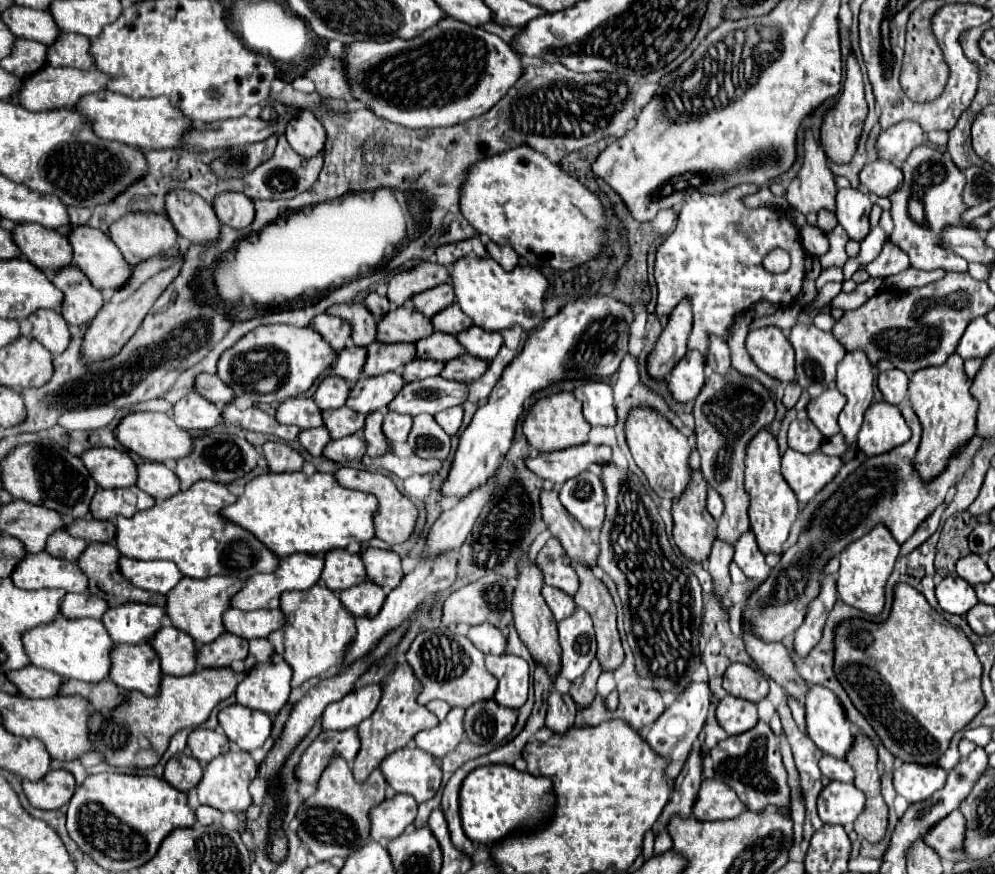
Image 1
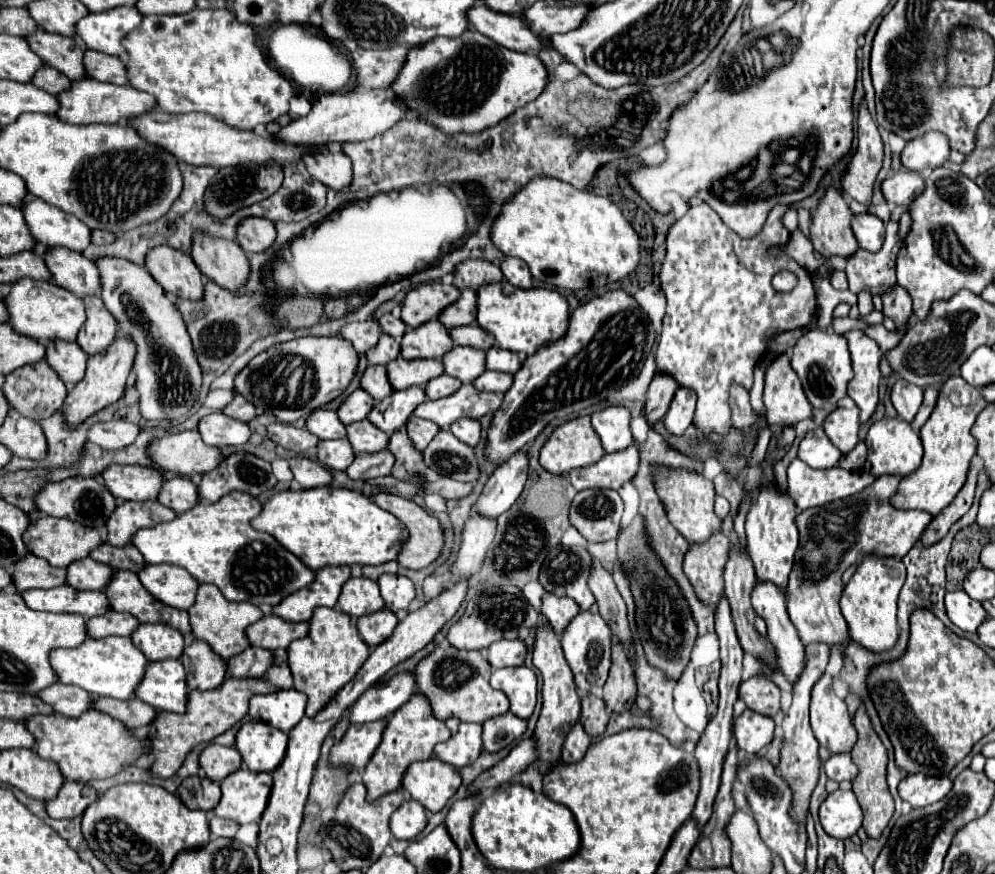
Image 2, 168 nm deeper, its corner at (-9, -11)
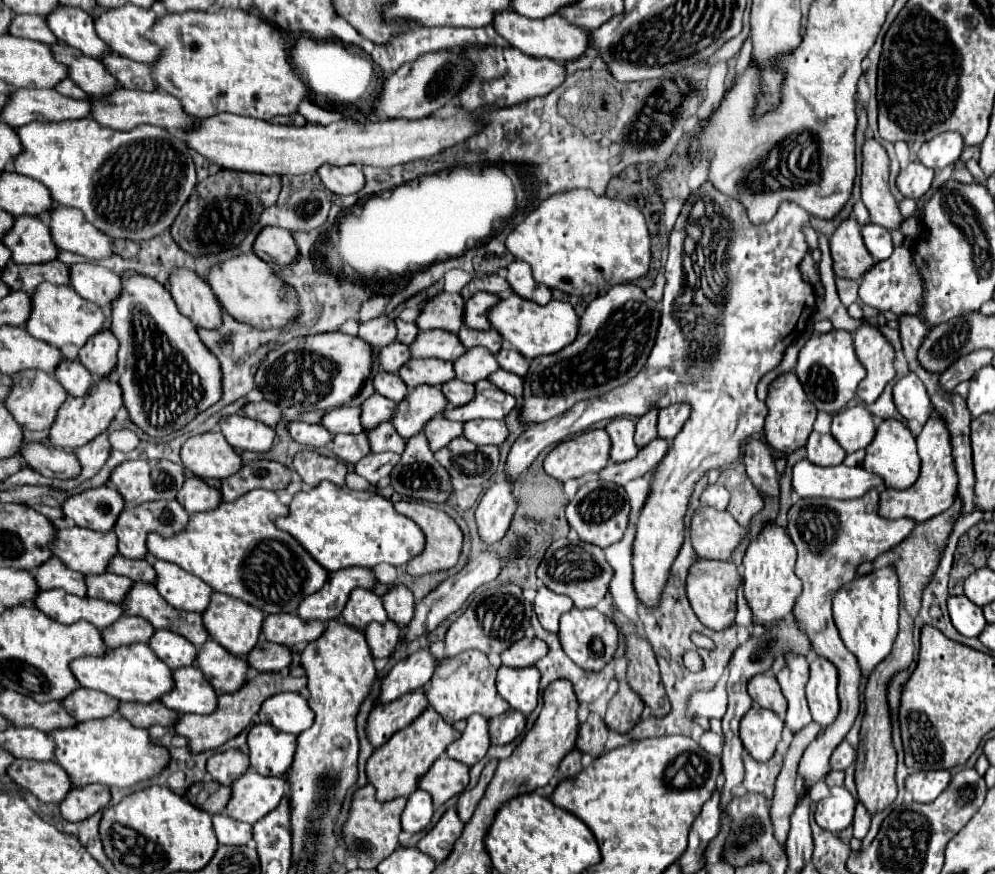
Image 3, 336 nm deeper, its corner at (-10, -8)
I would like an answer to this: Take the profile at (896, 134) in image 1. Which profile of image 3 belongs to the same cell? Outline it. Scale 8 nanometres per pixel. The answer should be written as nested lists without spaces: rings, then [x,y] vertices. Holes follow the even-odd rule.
[[[942,133],[918,149],[918,161],[926,167],[944,169],[950,163],[960,159],[962,153],[962,135],[960,133]]]

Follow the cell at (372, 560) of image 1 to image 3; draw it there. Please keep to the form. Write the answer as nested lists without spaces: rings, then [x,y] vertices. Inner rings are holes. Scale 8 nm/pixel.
[[[404,585],[392,587],[384,597],[384,609],[388,613],[388,619],[394,621],[400,627],[406,627],[412,621],[414,615],[414,595],[410,593],[410,589],[406,589]]]

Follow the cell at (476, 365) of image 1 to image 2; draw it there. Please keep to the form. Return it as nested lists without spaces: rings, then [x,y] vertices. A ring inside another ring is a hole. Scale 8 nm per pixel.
[[[485,370],[477,380],[473,380],[473,386],[479,392],[507,392],[509,386],[511,386],[511,382],[513,382],[511,374]]]

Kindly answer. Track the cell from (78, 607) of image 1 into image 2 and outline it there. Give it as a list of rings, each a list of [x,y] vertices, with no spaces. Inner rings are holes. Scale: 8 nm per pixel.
[[[109,610],[101,616],[91,616],[87,620],[87,636],[89,638],[105,638],[105,636],[129,636],[133,628],[137,628],[139,620],[129,616],[127,612]]]

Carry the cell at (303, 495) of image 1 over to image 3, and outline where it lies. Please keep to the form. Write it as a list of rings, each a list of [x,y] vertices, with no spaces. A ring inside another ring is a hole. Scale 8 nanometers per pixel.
[[[322,481],[310,491],[296,493],[290,503],[290,515],[276,519],[276,525],[292,533],[292,537],[328,571],[346,567],[372,569],[380,563],[390,563],[394,567],[406,565],[424,551],[426,543],[422,529],[412,519],[398,513],[390,499],[378,493],[338,487],[330,481]]]

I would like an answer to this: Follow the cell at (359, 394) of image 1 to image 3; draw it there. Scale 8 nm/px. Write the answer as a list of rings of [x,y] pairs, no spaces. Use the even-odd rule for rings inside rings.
[[[420,385],[412,389],[404,401],[398,403],[398,413],[392,419],[392,425],[406,439],[420,433],[426,423],[444,413],[448,407],[448,399],[444,397],[440,387]]]

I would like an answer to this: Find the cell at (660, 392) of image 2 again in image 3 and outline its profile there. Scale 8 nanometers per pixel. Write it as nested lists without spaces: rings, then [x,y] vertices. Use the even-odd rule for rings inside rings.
[[[652,409],[650,413],[646,413],[646,417],[642,417],[638,423],[636,423],[636,437],[634,437],[634,443],[638,449],[646,447],[652,439],[656,439],[656,421],[658,419],[658,409]]]

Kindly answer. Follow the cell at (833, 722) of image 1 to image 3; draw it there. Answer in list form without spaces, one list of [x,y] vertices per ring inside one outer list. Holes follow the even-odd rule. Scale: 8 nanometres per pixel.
[[[824,657],[810,661],[810,675],[806,683],[806,699],[812,711],[812,719],[822,727],[830,725],[838,715],[838,671],[834,663]]]

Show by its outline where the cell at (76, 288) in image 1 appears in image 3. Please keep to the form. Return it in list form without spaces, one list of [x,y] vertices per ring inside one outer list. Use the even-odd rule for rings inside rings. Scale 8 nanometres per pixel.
[[[106,327],[102,333],[94,335],[78,353],[78,361],[96,377],[104,379],[108,377],[116,367],[116,353],[118,353],[118,341],[114,341],[114,335]]]

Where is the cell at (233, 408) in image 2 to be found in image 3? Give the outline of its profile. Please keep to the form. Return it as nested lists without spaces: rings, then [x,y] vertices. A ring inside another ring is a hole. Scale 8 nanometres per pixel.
[[[270,401],[248,403],[248,405],[244,407],[244,413],[246,413],[250,419],[262,421],[262,423],[266,423],[266,425],[270,425],[270,427],[276,427],[276,425],[282,421],[282,417],[284,417],[282,409],[280,409],[276,403],[270,403]]]

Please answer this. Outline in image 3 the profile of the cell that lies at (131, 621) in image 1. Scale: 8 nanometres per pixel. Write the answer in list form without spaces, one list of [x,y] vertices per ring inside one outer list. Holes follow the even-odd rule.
[[[158,629],[154,633],[154,641],[150,641],[148,645],[174,671],[180,667],[194,665],[196,653],[198,653],[196,647],[188,639],[180,637],[178,633],[166,631],[166,629]]]

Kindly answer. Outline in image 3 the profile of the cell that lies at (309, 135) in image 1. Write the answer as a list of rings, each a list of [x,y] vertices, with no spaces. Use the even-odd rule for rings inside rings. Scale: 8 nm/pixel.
[[[324,165],[318,169],[318,175],[326,189],[330,189],[336,195],[354,195],[364,187],[364,175],[362,167],[358,165],[346,165],[346,167],[330,167]]]

